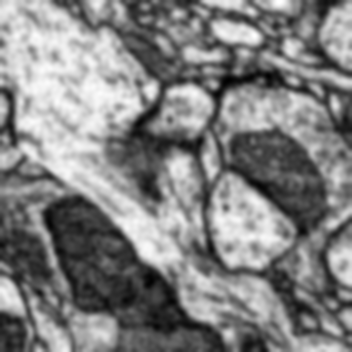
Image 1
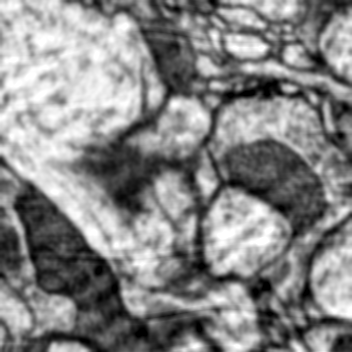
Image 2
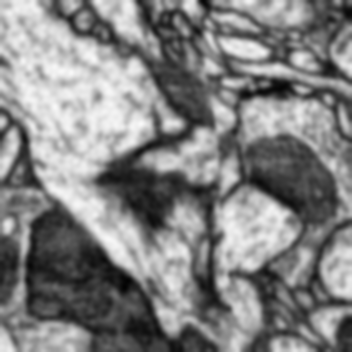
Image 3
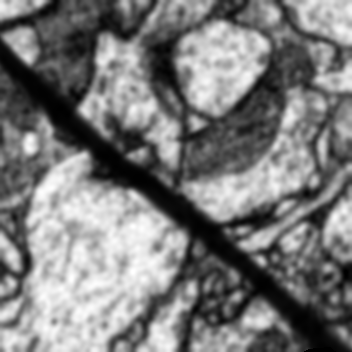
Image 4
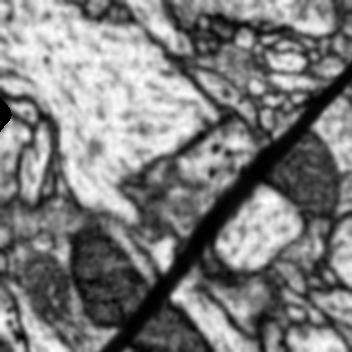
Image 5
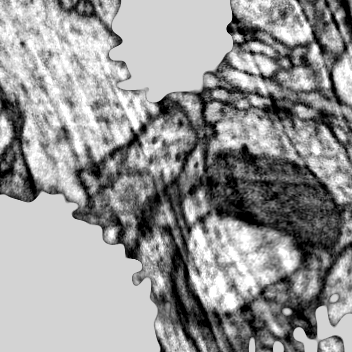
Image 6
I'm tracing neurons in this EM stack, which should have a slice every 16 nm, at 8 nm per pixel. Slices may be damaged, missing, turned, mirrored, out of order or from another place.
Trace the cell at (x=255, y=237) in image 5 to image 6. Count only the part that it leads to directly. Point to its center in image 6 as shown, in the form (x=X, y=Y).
(x=224, y=264)

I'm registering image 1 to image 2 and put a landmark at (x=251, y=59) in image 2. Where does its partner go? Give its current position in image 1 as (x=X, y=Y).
(x=244, y=45)

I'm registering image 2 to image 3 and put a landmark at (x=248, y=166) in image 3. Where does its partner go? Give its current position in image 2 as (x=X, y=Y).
(x=225, y=173)

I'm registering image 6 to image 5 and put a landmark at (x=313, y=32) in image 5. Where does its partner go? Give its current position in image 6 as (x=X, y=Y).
(x=290, y=40)

